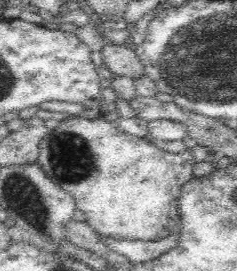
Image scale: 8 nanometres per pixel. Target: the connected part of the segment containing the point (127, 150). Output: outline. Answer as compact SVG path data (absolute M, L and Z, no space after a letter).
M68 116L41 141L37 162L43 173L66 191L75 202L76 209L83 211L85 222L99 235L119 239L157 241L165 239L177 230L179 214L177 197L181 185L193 178L195 159L192 152L170 153L145 138L125 133L118 128L116 117L95 119Z

